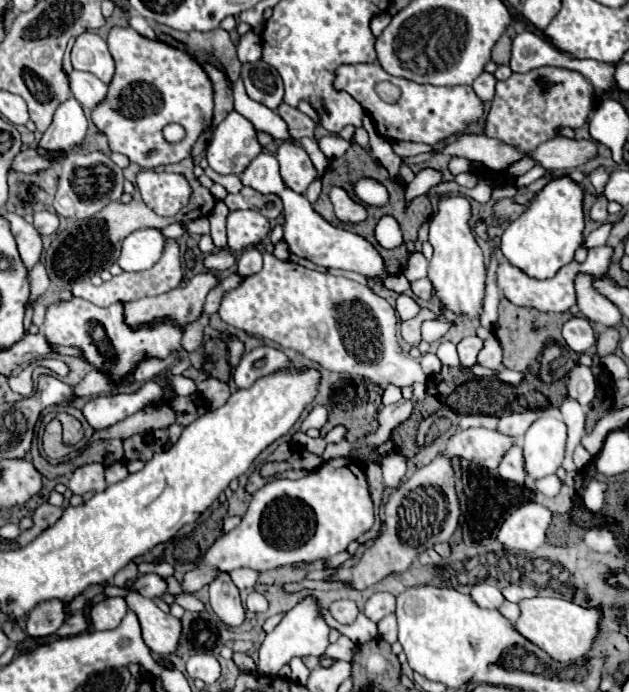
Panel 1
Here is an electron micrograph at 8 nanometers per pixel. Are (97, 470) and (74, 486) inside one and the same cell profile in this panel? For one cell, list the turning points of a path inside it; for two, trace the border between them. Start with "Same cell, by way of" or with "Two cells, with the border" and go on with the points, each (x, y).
Same cell, by way of (86, 481)

